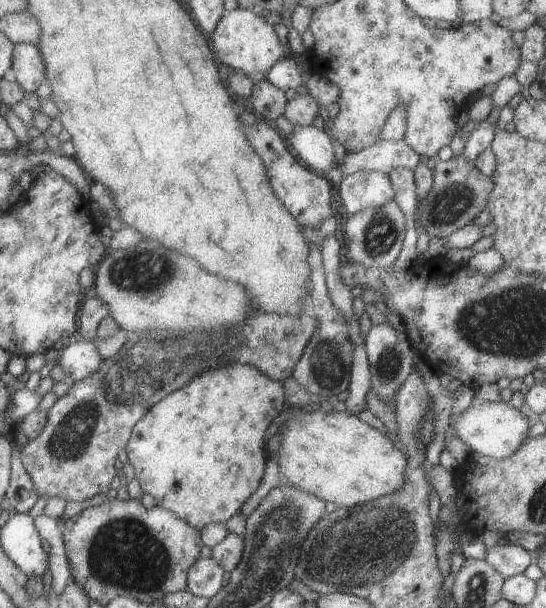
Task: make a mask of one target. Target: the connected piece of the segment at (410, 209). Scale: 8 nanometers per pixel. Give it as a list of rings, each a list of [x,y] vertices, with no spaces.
[[[398,168],[392,170],[388,176],[394,188],[394,201],[400,206],[402,213],[406,214],[406,220],[412,224],[419,204],[415,186],[415,172]]]

